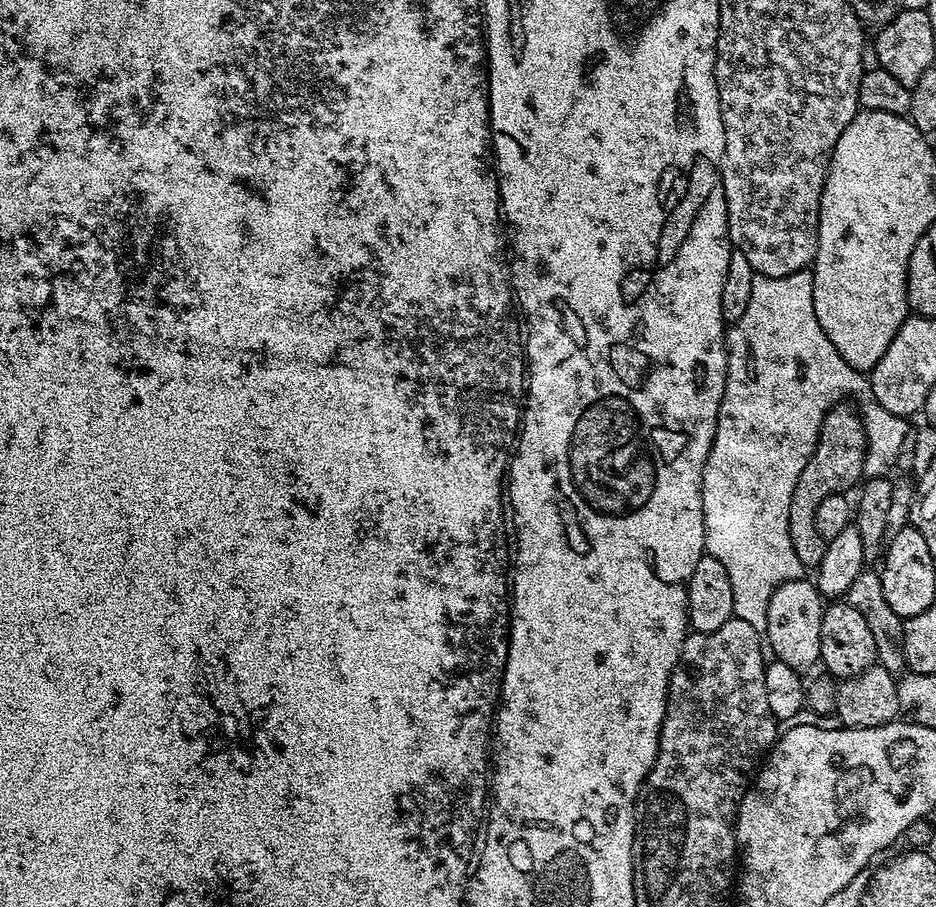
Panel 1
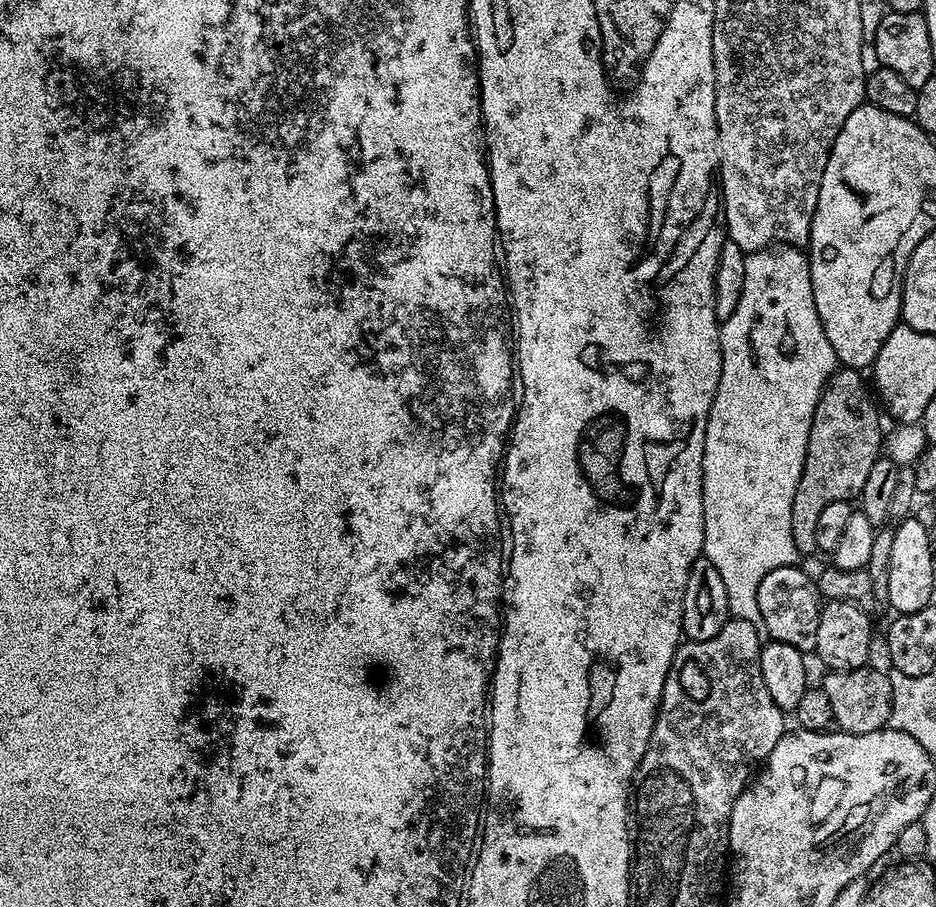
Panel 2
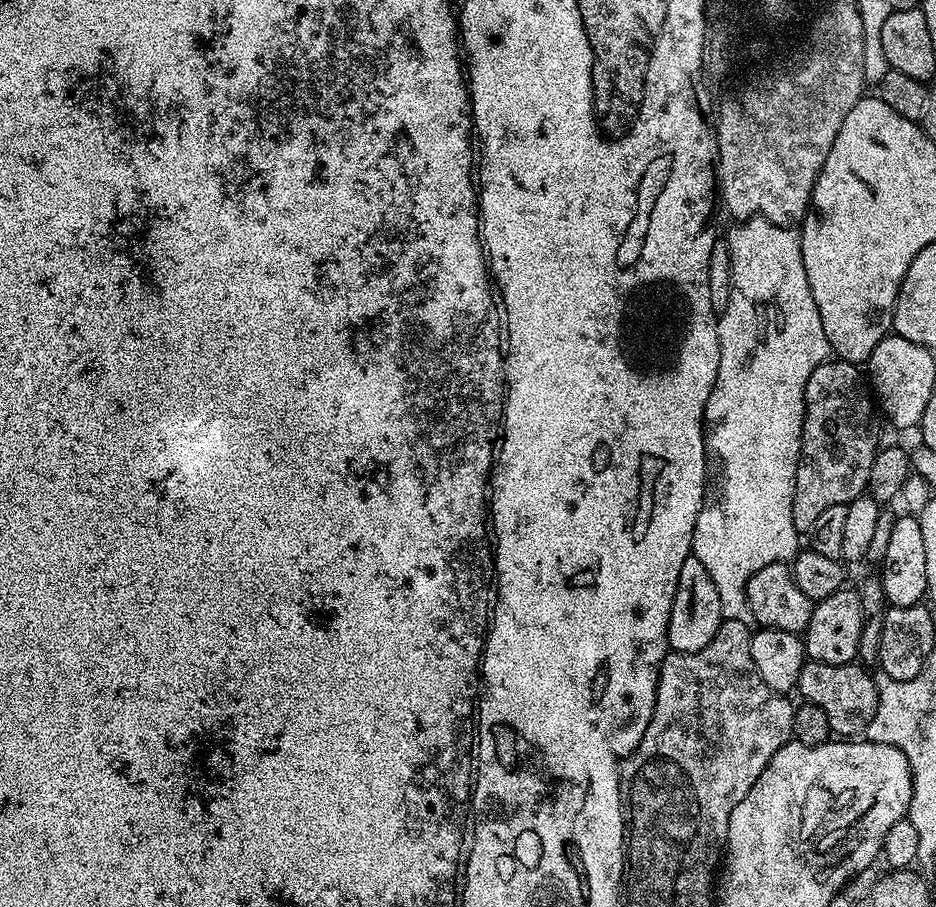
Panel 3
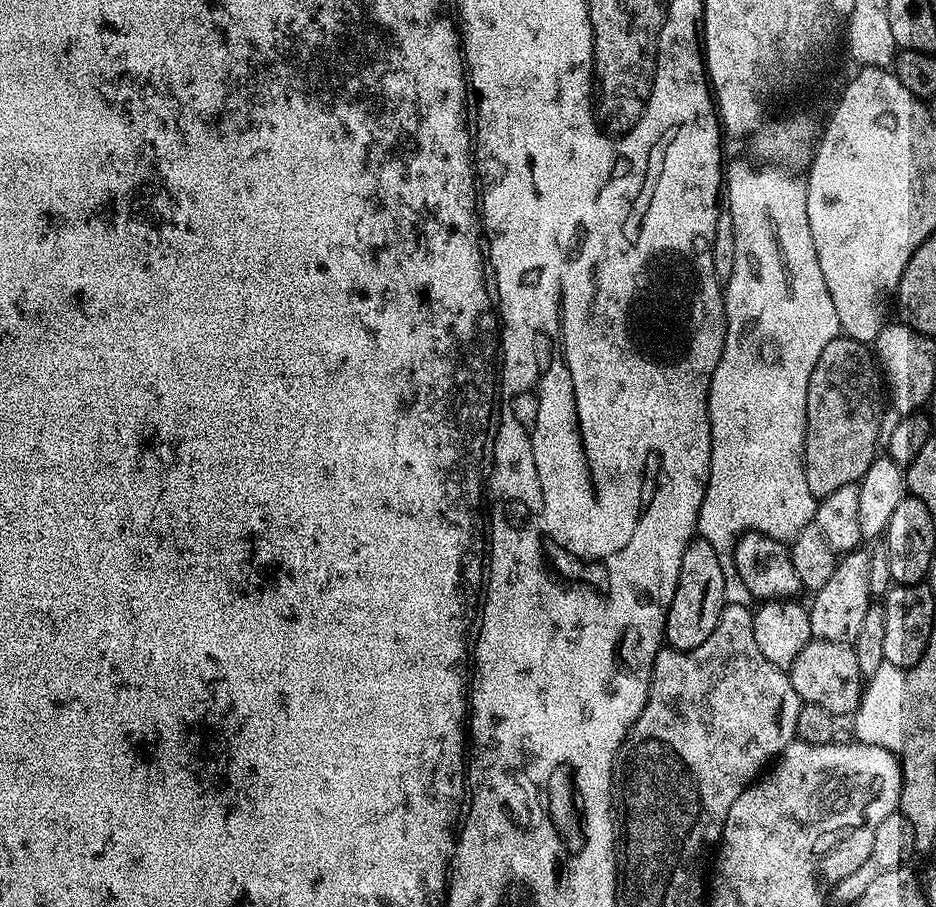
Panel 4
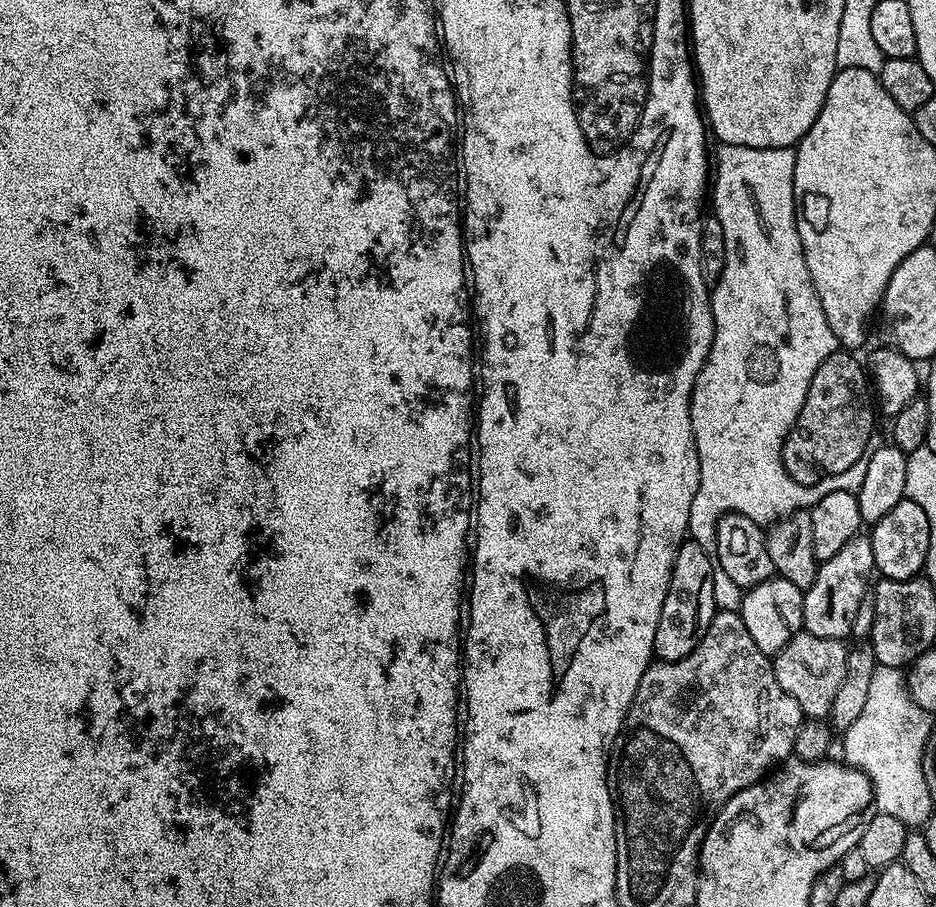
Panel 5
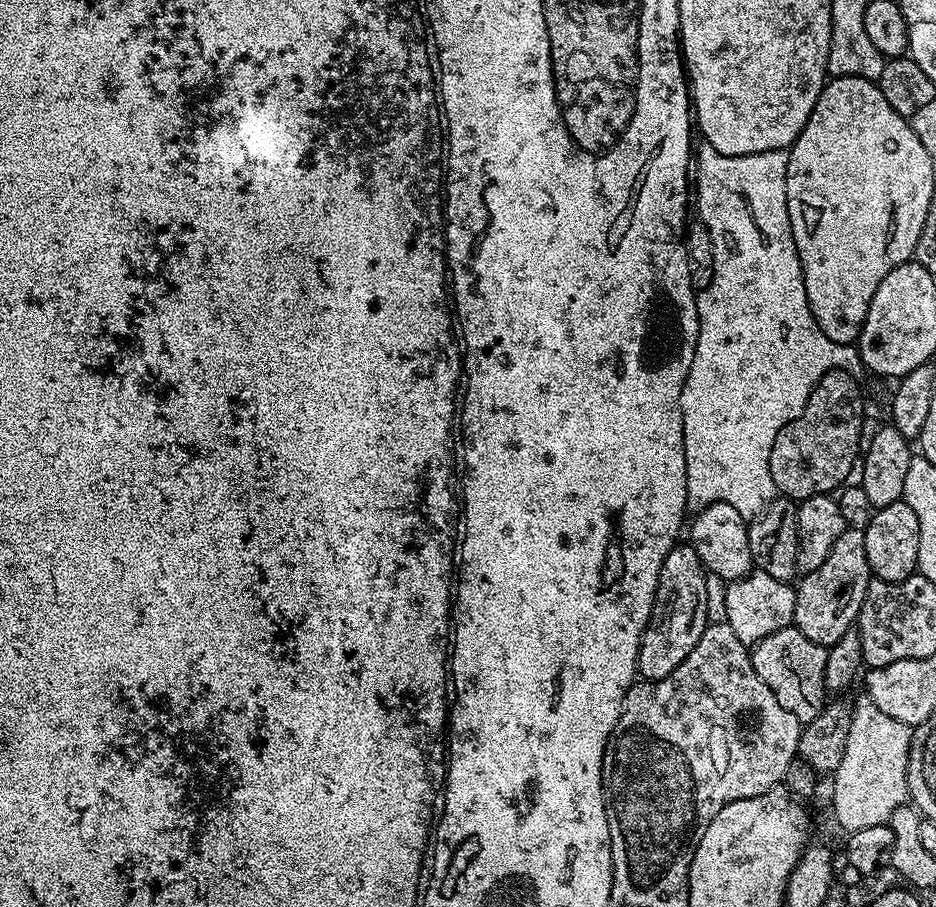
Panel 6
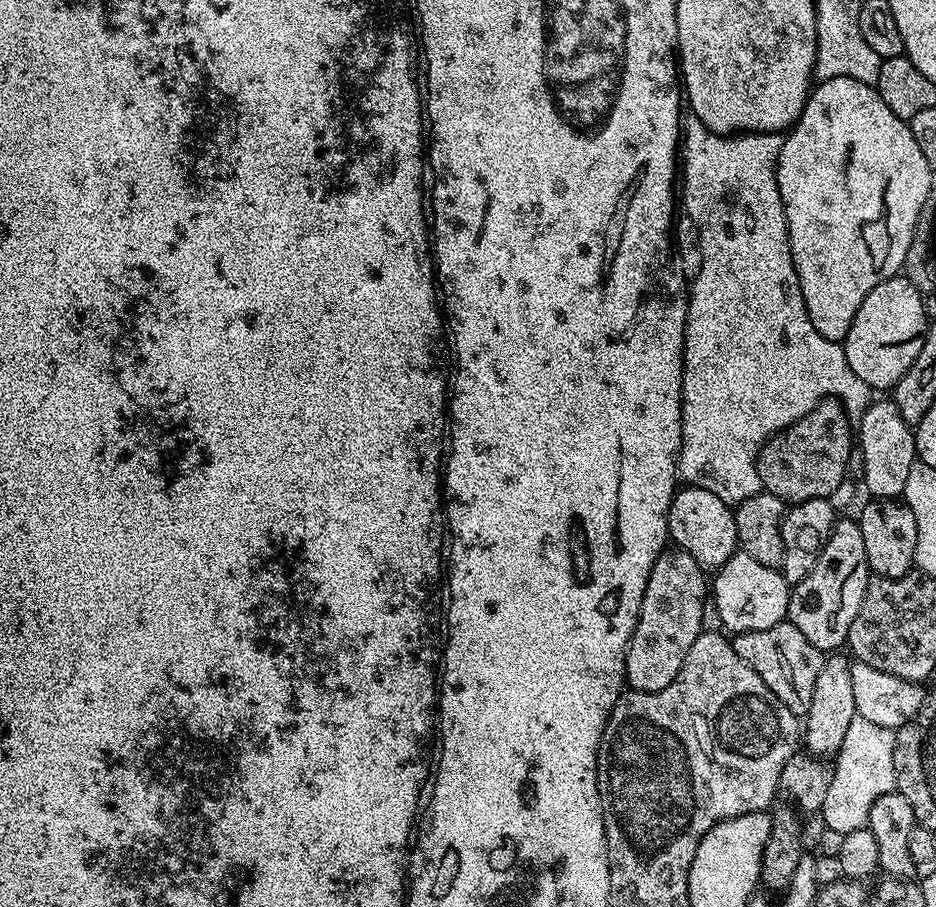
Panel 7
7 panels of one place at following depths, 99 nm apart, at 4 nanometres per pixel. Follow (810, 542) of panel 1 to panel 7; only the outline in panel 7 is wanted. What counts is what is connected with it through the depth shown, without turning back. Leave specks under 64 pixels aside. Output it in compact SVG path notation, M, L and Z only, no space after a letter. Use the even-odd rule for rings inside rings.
M829 398L822 401L814 410L810 410L802 418L798 418L781 432L773 434L765 444L760 447L756 459L756 469L760 479L760 487L765 492L774 494L785 502L799 502L813 500L814 498L828 498L840 488L840 483L847 477L847 459L854 447L854 424L848 421L844 413L845 405Z

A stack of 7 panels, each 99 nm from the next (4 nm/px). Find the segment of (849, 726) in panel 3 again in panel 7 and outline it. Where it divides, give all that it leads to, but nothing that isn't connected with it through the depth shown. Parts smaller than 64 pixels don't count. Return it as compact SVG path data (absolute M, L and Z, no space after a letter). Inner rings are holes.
M790 622L770 626L770 630L737 632L731 637L734 654L770 686L772 693L798 718L804 718L810 710L814 682L825 659L825 653L806 642L802 630Z

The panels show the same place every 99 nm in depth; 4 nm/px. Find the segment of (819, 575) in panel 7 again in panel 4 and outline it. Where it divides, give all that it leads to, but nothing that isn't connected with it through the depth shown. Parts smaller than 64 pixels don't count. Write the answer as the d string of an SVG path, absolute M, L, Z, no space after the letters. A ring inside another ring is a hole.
M853 550L847 553L847 555L837 563L830 582L826 582L826 586L811 597L812 606L810 605L807 609L808 621L810 622L810 630L812 631L813 637L815 637L817 641L848 646L851 645L854 638L858 638L858 629L862 626L862 618L866 618L866 610L870 603L866 574L869 553L864 550L863 552L860 551L861 550Z

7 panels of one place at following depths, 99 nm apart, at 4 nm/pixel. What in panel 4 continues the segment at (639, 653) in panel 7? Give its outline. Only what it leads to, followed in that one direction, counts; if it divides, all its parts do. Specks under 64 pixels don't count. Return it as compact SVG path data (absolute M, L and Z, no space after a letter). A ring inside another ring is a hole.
M696 538L682 554L682 570L678 570L678 586L674 590L674 602L664 617L664 635L669 649L690 652L702 646L720 621L720 613L726 603L724 598L724 574L718 570L717 557L704 540Z

